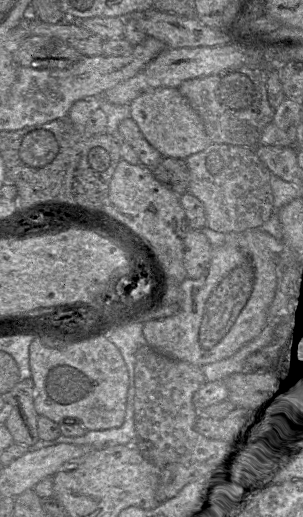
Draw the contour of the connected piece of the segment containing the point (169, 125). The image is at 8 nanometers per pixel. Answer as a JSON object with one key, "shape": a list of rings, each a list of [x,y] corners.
{"shape":[[[156,88],[144,92],[131,102],[130,109],[131,118],[137,122],[149,143],[164,157],[185,160],[211,144],[200,116],[178,88]]]}

